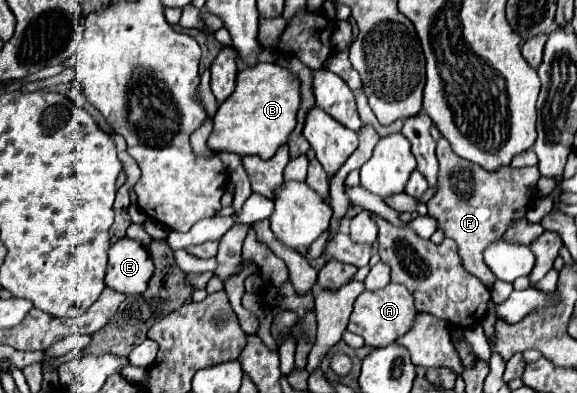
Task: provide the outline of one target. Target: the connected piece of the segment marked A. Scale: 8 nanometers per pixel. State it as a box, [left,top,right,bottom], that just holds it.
[347,284,417,348]

